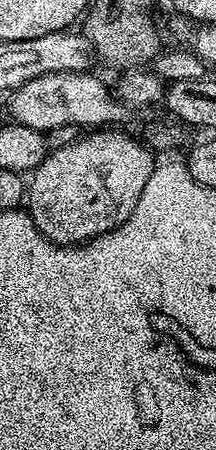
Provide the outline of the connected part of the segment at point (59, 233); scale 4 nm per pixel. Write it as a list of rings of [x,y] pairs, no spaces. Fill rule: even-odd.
[[[99,128],[88,134],[88,138],[80,137],[65,148],[50,151],[30,175],[25,190],[25,209],[33,224],[58,246],[90,242],[125,224],[157,165],[146,145],[122,134],[119,128]]]

